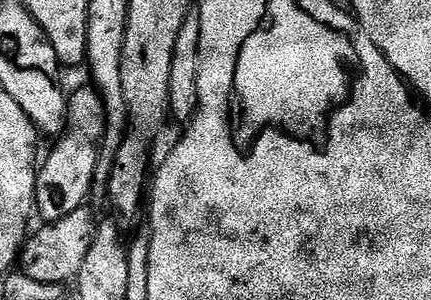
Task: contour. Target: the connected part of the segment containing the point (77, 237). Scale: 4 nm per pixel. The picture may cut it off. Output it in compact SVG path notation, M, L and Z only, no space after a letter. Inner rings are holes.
M87 205L79 206L70 216L62 216L62 220L41 225L41 230L29 233L18 259L19 269L33 280L42 284L68 284L76 279L82 264L86 260L86 252L90 252L90 244L96 235L98 218L88 211Z

